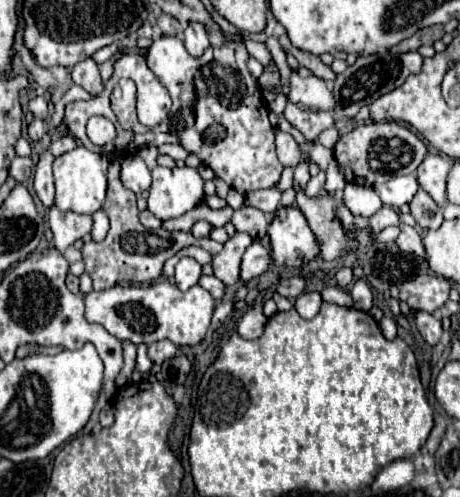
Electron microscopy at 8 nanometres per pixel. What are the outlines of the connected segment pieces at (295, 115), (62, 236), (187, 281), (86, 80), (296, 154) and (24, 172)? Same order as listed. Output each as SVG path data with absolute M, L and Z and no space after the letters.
M288 102L286 110L284 110L284 116L308 140L316 140L320 132L324 132L328 128L334 128L334 118L330 116L330 112L304 112L304 110L296 108L296 104L292 104L292 102Z
M58 208L50 210L48 216L50 230L54 234L54 248L66 252L76 240L92 230L92 216L90 214L76 214L76 212L62 212Z
M180 258L176 264L176 286L186 292L194 284L198 284L198 278L202 274L202 266L194 258Z
M86 58L72 68L72 80L92 96L100 96L100 92L104 90L98 64L92 58Z
M282 130L276 132L276 154L284 166L296 166L302 160L296 140L288 132L282 132Z
M16 156L10 164L10 176L14 176L18 182L26 182L32 174L32 160Z

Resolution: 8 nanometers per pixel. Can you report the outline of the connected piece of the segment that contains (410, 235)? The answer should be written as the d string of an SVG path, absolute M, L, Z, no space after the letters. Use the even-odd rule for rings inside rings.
M402 224L402 232L396 238L396 244L400 246L400 250L416 254L416 256L424 256L424 246L422 246L422 238L420 234L412 228L412 226L404 226Z

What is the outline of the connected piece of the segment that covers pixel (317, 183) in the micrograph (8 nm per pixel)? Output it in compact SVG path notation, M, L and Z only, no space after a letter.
M320 172L318 176L312 176L310 182L306 184L306 194L308 194L308 196L320 196L320 194L326 194L326 192L322 190L324 180L326 180L326 174L324 174L324 172Z

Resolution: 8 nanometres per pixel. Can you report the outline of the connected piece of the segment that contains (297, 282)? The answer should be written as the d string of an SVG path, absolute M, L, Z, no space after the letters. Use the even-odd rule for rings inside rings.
M294 276L294 278L288 278L288 280L280 280L278 284L278 294L288 298L288 300L296 300L306 288L306 280L302 276Z

